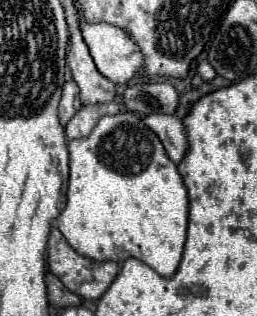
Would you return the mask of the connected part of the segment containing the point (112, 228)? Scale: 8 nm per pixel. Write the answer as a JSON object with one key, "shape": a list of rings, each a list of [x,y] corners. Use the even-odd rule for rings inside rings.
{"shape":[[[120,111],[118,115],[106,115],[98,121],[98,125],[92,129],[92,133],[86,139],[74,139],[68,143],[68,151],[70,151],[70,183],[68,183],[68,201],[64,211],[60,213],[60,217],[56,219],[56,227],[60,229],[60,233],[66,237],[66,241],[70,243],[70,247],[92,259],[92,261],[116,261],[116,263],[124,263],[126,259],[134,257],[142,263],[146,263],[148,267],[152,267],[158,275],[162,277],[170,277],[174,275],[174,271],[180,265],[182,259],[182,251],[184,251],[184,241],[186,241],[186,227],[188,227],[188,191],[186,185],[182,181],[182,175],[178,173],[174,161],[166,155],[158,135],[154,135],[154,131],[150,131],[144,123],[142,117],[134,111]]]}

